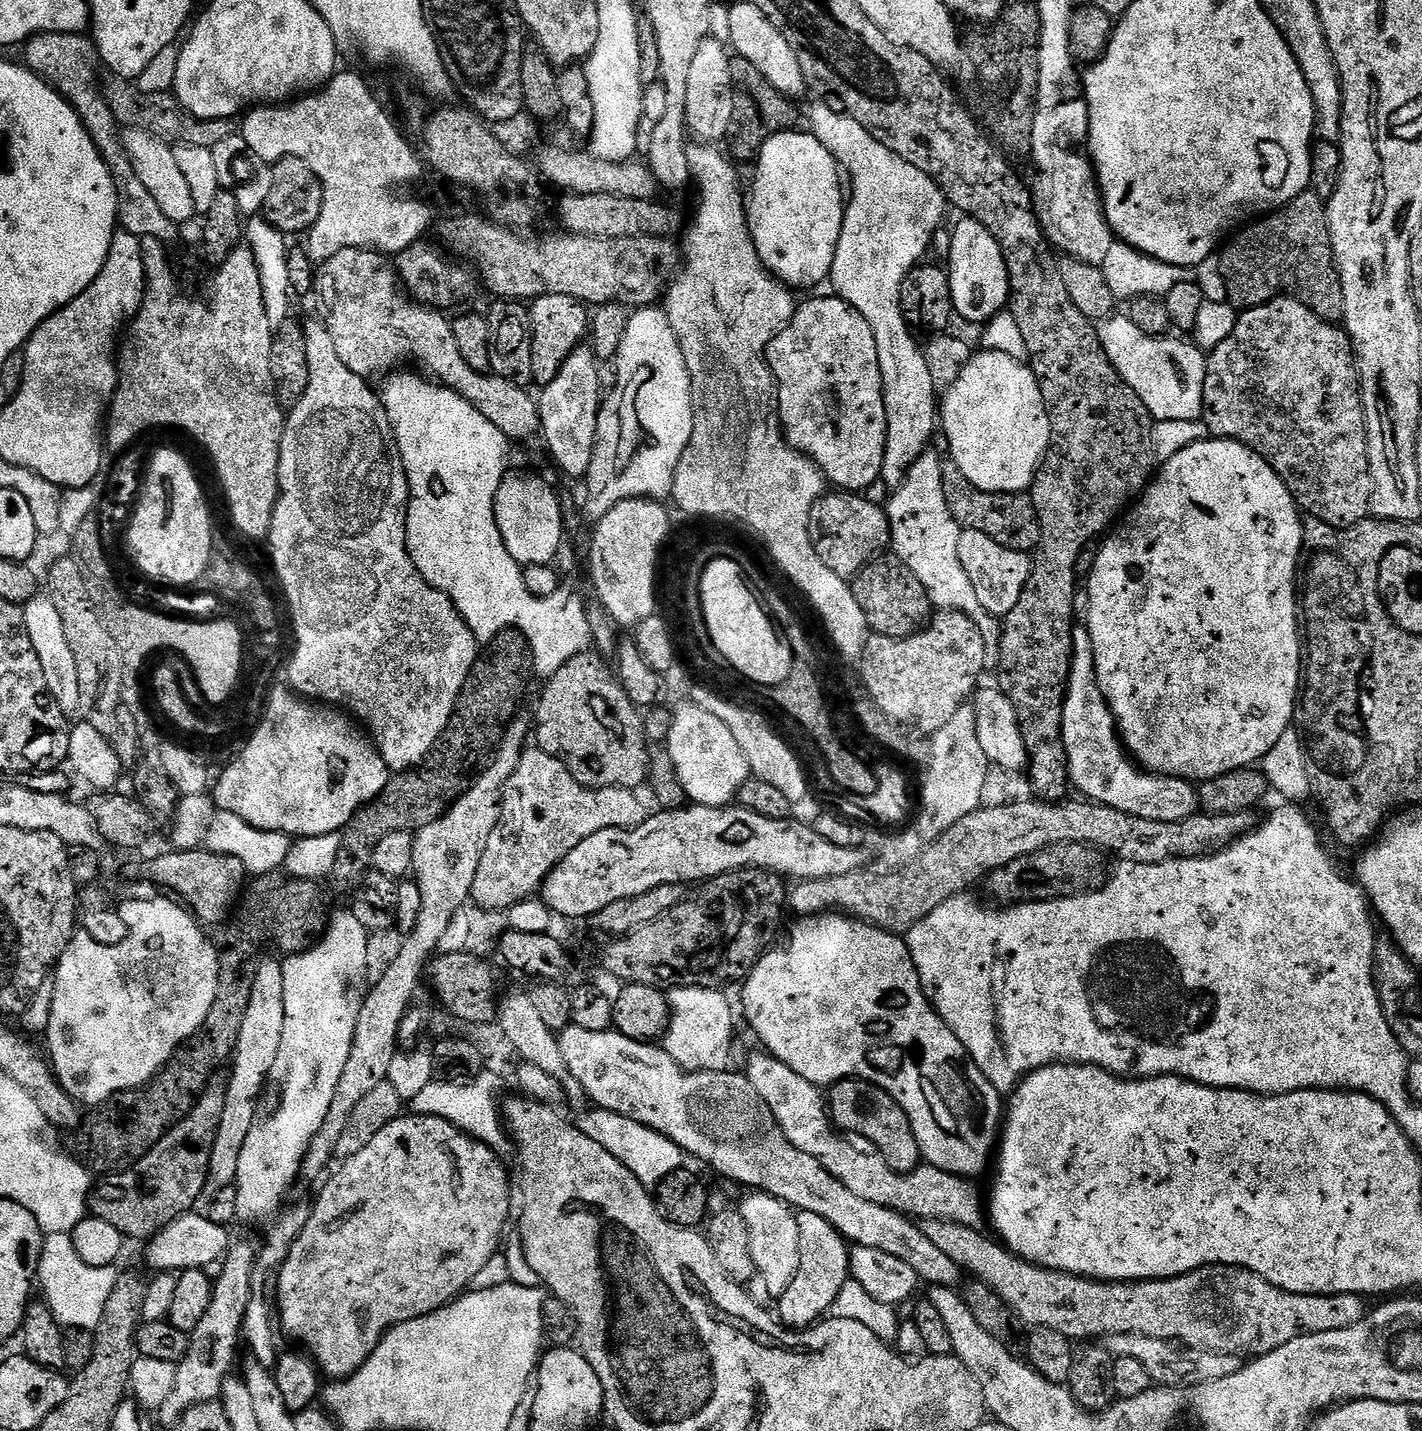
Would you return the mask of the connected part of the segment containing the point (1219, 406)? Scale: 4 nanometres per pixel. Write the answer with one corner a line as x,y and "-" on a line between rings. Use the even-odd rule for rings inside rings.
1281,296
1278,300
1271,300
1265,304
1259,304
1256,308
1250,308
1241,311
1236,317
1236,325
1234,326
1234,334
1230,334
1230,338
1226,338
1226,342
1222,342
1217,348
1211,349
1210,355
1206,360
1208,369
1206,370
1206,378
1204,379
1204,414
1203,421
1206,427
1208,427
1209,433
1217,440
1236,440
1239,444
1246,445
1250,450
1254,450
1260,457
1271,466
1271,468
1279,474
1282,478
1284,485
1290,489
1293,498
1296,499
1297,505
1311,519
1321,520
1326,522
1330,526
1335,528
1352,528
1358,522
1369,519
1370,509
1372,506
1372,475
1370,474
1370,462
1368,461
1368,427
1364,425
1364,403
1360,397
1360,373
1358,371
1358,361
1356,353
1352,350
1352,342
1348,339
1347,332
1344,331
1343,327
1337,326
1331,320
1323,320
1318,318
1318,314
1314,314
1314,310
1310,310
1302,302
1297,300
1291,300
1288,296

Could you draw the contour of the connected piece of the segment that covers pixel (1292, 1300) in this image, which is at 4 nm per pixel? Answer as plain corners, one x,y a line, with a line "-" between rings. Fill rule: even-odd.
926,1220
922,1227
926,1238
930,1238
930,1242
946,1254
946,1258
954,1258
960,1269
972,1275
969,1277
990,1286
990,1290
1002,1298
1017,1321
1026,1322
1032,1328
1058,1330
1058,1334
1067,1336
1073,1342
1096,1342
1114,1334
1142,1334
1146,1338
1179,1342
1185,1348
1255,1358
1265,1356
1270,1350
1278,1350
1278,1346
1286,1346
1286,1342
1294,1342
1294,1338
1299,1336
1326,1334
1326,1330
1346,1330
1346,1326
1354,1326
1354,1322
1364,1319
1366,1315
1365,1301
1354,1294
1290,1294
1236,1264
1211,1264
1190,1274
1165,1280
1087,1280
1085,1276
1039,1268
1029,1260
1015,1256
991,1235
982,1236
981,1231
955,1224
952,1220

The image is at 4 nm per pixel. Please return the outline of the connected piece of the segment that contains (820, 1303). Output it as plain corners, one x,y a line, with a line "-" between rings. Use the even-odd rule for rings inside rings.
796,1212
798,1222
798,1274
786,1286
786,1290
779,1296
780,1313
778,1319
781,1324
792,1330
807,1330
825,1317
838,1298
838,1290
850,1278
850,1244
840,1235
826,1218
818,1218
818,1214

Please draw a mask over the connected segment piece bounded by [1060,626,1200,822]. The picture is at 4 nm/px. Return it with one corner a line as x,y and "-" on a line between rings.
1087,627
1072,629
1072,665
1068,688
1062,706
1062,738
1068,763
1068,778
1085,801
1105,804
1107,808
1134,814
1134,818
1150,818
1150,822
1182,822
1197,815
1200,798
1197,789
1176,776
1157,776
1146,772
1130,759
1120,742
1116,719
1108,709
1106,698
1098,686
1094,646

